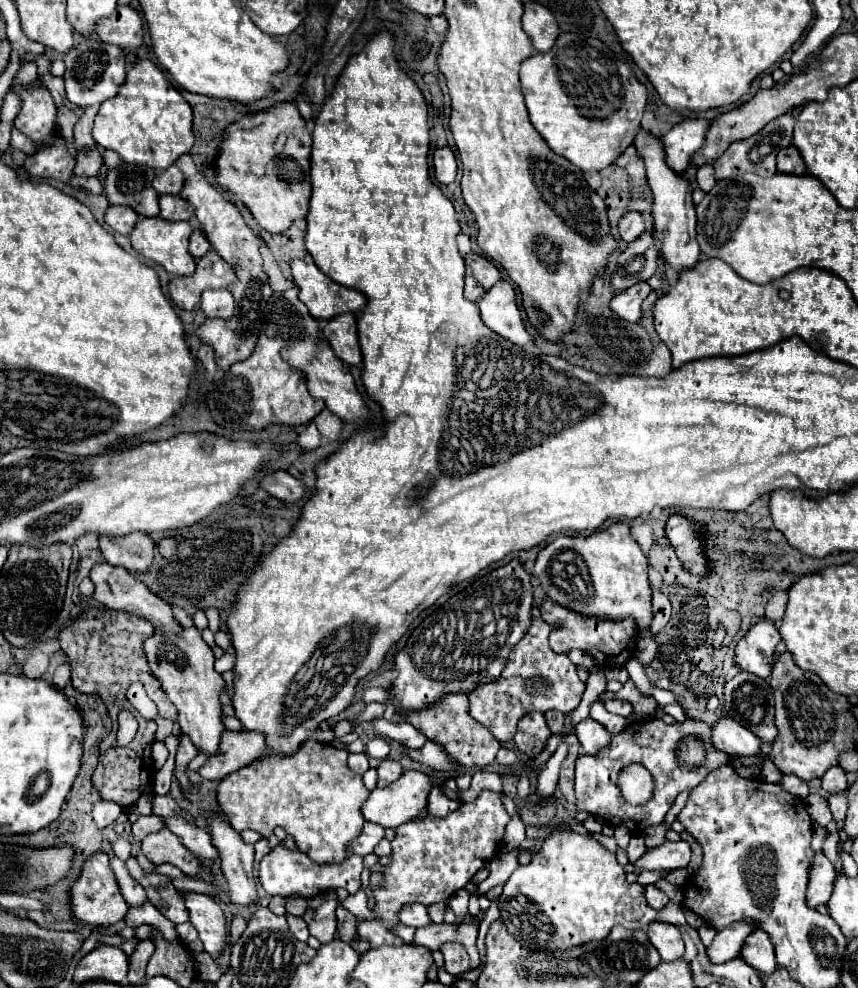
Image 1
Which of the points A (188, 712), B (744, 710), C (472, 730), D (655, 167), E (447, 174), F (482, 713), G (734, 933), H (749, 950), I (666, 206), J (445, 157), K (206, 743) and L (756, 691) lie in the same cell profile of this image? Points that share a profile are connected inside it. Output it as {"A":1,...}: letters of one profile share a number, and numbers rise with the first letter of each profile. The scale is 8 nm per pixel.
{"A":1,"B":2,"C":3,"D":4,"E":5,"F":6,"G":7,"H":8,"I":4,"J":5,"K":1,"L":2}

